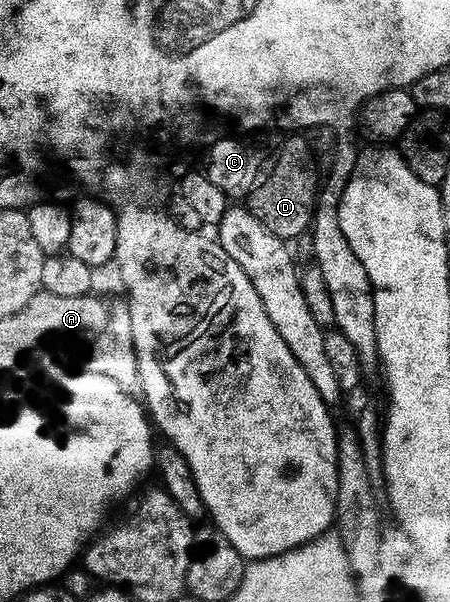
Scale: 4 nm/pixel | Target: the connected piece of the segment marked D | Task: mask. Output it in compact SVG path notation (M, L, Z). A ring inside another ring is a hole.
M289 138L282 146L280 143L267 173L249 191L247 205L250 212L259 216L259 221L265 227L275 232L275 236L296 240L313 225L318 189L319 173L312 144L305 138Z

